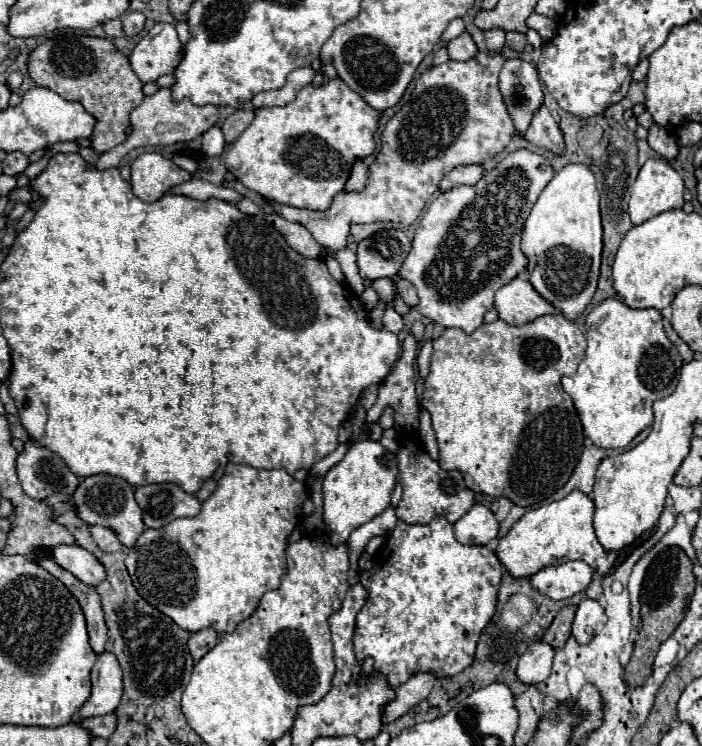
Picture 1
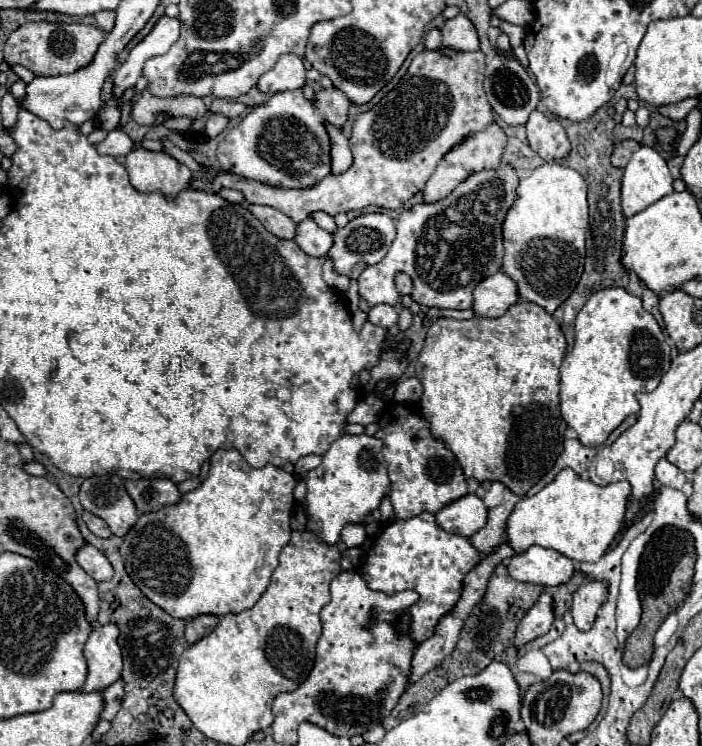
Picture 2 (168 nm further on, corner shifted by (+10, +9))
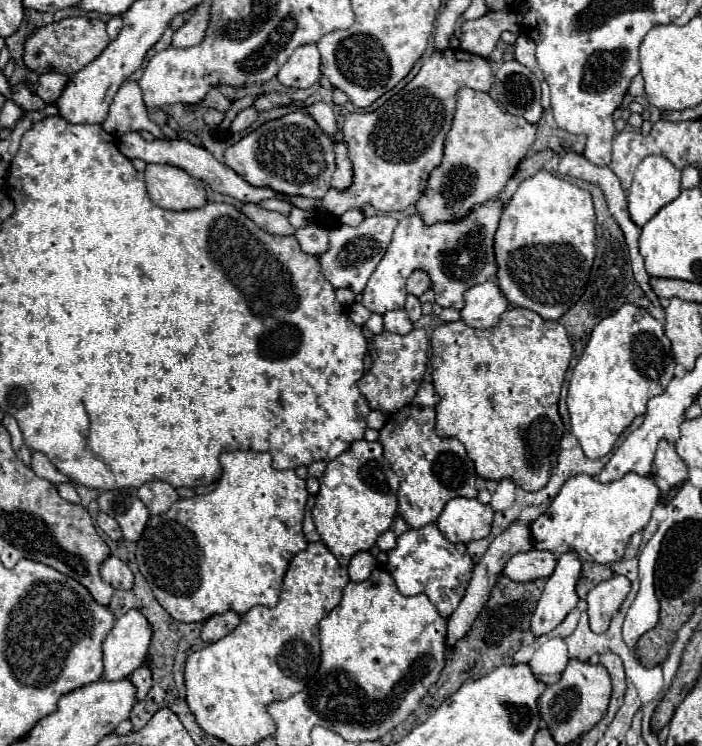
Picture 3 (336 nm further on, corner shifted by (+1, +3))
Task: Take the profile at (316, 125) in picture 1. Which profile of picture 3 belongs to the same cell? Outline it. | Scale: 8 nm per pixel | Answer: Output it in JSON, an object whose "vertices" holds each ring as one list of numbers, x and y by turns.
{"vertices":[[291,112,283,118,269,120,257,130,235,142,225,150,225,164,235,170,251,186,269,186,283,194,301,194,309,198,323,198,331,186,331,176,335,172,335,154,329,136,317,126,317,122,307,112]]}

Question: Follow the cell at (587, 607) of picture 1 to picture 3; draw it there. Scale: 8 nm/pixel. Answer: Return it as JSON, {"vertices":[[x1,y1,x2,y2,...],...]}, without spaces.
{"vertices":[[613,576,605,582,599,582,589,594,587,594,587,614,589,614,589,626,593,632,601,634,609,628,611,616,621,608,623,600,627,598,631,590,631,584,623,576]]}

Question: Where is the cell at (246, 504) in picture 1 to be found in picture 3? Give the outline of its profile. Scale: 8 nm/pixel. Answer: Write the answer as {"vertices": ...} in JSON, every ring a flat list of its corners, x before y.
{"vertices":[[235,450,235,452,225,452,221,454,221,466,223,466,223,474,219,478,219,484,213,492,203,494,203,496,193,496,193,498,181,498,179,502,175,502,175,506,171,506,165,514,161,516,151,516,145,532,141,536,141,540,137,542,137,550,135,550,135,558,137,558,137,566,141,570,141,574,145,576,145,580,149,582,157,602,179,622,203,622,205,618,213,616,213,614,223,614,227,610,233,610,235,614,243,616,247,610,251,610,253,606,265,606,265,608,273,608,279,602,279,594,281,594,281,584,283,584,283,576,287,570,289,560,307,548,307,542,303,538,303,530,301,530,301,522,303,522,303,512,305,512,305,502,309,498,307,490,305,490,305,480,297,478,293,470,275,470,271,468,271,456,265,452,251,452,251,450]]}

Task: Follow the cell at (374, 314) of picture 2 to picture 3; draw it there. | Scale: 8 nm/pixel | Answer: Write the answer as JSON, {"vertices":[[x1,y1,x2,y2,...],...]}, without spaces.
{"vertices":[[391,310,383,316,385,320,385,330,387,332,397,332,397,334,409,334,413,330,413,324,407,316,405,310]]}

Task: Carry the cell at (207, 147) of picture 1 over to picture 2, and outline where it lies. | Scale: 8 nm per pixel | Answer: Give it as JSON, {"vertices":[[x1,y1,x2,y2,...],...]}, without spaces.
{"vertices":[[212,114,210,118,208,118,208,122,206,122,206,134,210,136,210,138,214,138,214,136,218,136,226,126,228,126,228,118,226,116,222,116,222,114]]}

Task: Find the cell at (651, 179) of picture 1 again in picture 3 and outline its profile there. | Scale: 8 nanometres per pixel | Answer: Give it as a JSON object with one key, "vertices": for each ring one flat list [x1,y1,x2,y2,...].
{"vertices":[[647,156,629,188,629,214,637,226,651,220,665,204,681,194,681,170,663,156]]}

